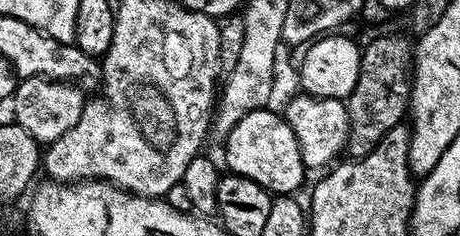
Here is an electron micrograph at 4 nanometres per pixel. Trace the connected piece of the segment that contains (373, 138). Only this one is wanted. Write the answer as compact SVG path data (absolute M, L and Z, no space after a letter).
M379 35L361 51L361 69L353 93L346 99L349 113L349 137L346 154L351 159L365 157L379 144L389 129L400 126L409 111L413 43L399 35Z

